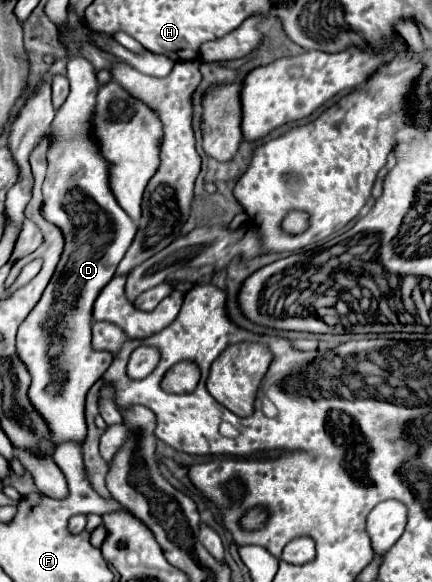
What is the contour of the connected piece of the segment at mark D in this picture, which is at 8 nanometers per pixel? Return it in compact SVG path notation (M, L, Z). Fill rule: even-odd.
M71 46L67 78L71 84L69 96L65 104L57 108L51 124L49 168L43 182L41 208L43 218L63 232L65 246L41 300L17 332L19 358L33 378L29 398L51 426L57 446L65 440L83 440L87 434L83 416L85 396L113 362L109 352L91 348L93 302L101 288L115 276L117 264L137 232L135 222L115 202L107 184L109 164L101 158L95 140L89 136L99 82L95 68L77 54L75 46Z

